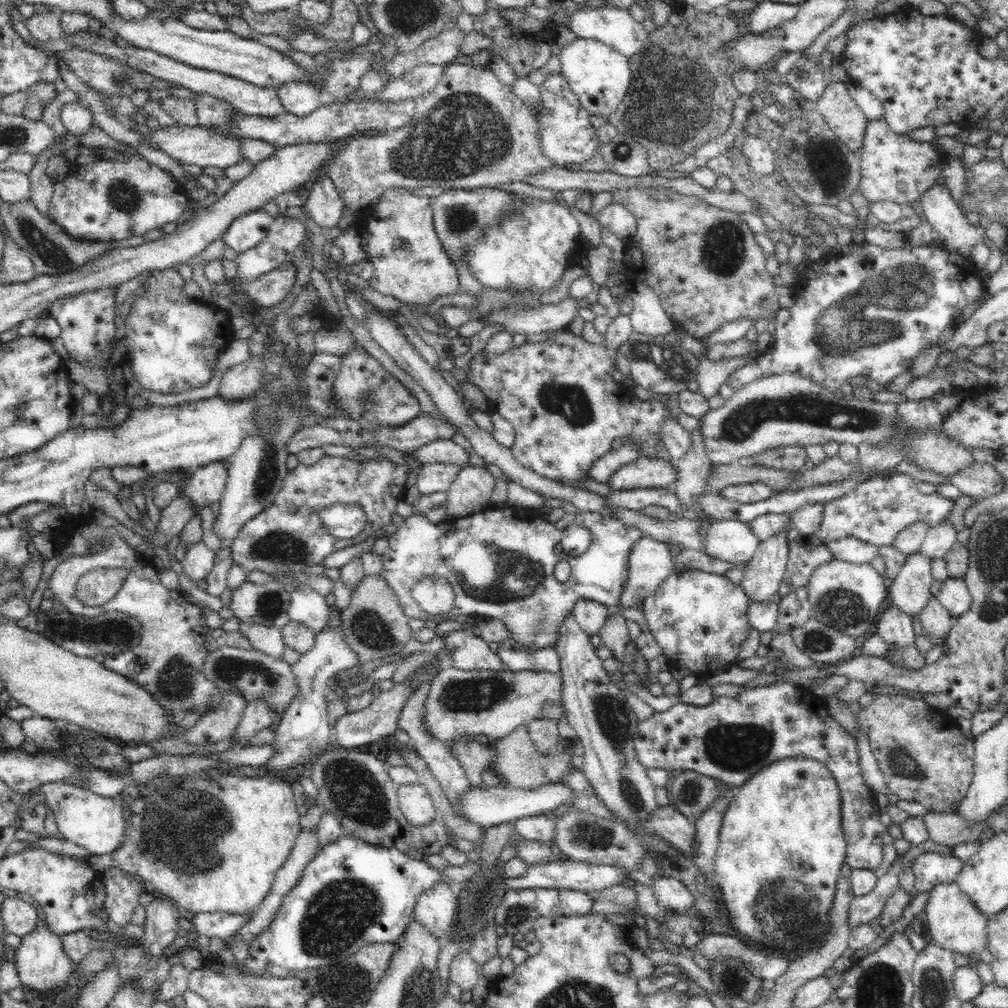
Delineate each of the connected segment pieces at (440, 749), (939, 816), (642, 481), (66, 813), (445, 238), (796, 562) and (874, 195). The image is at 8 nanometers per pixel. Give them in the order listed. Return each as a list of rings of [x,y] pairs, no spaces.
[[[436,655],[431,659],[426,656],[421,666],[405,676],[405,680],[411,682],[411,693],[407,696],[402,708],[399,710],[395,725],[398,730],[407,732],[410,741],[409,745],[426,759],[430,771],[434,773],[434,776],[440,781],[440,785],[444,787],[444,794],[446,798],[450,799],[451,806],[462,816],[460,807],[458,807],[457,798],[470,786],[470,779],[466,776],[464,769],[459,765],[456,757],[448,751],[446,747],[447,743],[440,741],[440,739],[434,737],[428,731],[428,725],[426,725],[426,719],[424,719],[424,714],[426,714],[426,700],[428,700],[428,692],[430,692],[432,680],[445,665],[447,664]]]
[[[926,812],[921,816],[922,821],[924,821],[924,826],[926,826],[926,831],[928,831],[928,837],[932,842],[940,845],[942,848],[955,847],[962,842],[970,842],[970,840],[976,840],[976,838],[981,838],[981,840],[986,841],[987,838],[994,836],[994,834],[1007,831],[1002,830],[992,833],[990,826],[986,826],[986,821],[978,826],[968,825],[964,819],[960,819],[960,816],[955,813]]]
[[[640,457],[624,466],[618,466],[605,483],[614,490],[666,488],[673,492],[676,478],[678,478],[678,470],[675,466],[670,467],[660,458],[650,460]]]
[[[51,782],[37,786],[52,808],[58,829],[65,840],[84,849],[90,855],[106,855],[120,847],[127,828],[125,808],[113,798],[102,796],[86,787],[70,783]]]
[[[500,187],[479,189],[446,189],[431,199],[433,227],[446,256],[454,263],[461,260],[467,264],[468,250],[478,244],[494,226],[500,226],[506,218],[522,214],[530,197]]]
[[[801,536],[789,542],[787,565],[783,576],[782,584],[779,586],[779,594],[783,597],[786,596],[792,590],[796,590],[800,587],[806,587],[809,579],[812,576],[812,572],[822,564],[834,560],[834,553],[830,551],[830,548],[826,546],[826,542],[812,536]]]
[[[867,118],[858,153],[862,175],[859,190],[864,198],[869,204],[895,202],[903,207],[918,202],[934,186],[946,159],[932,141],[916,141],[907,134],[894,133],[882,118]]]

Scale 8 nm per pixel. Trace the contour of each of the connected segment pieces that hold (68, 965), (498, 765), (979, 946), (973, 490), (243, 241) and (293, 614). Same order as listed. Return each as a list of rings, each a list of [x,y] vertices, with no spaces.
[[[38,919],[34,928],[21,937],[21,944],[14,952],[21,986],[44,991],[60,988],[68,980],[74,964],[64,951],[61,935],[54,933],[46,921]]]
[[[518,726],[508,736],[492,741],[494,759],[491,769],[513,787],[540,788],[551,782],[542,767],[544,755],[531,741],[525,726]]]
[[[956,882],[938,884],[930,891],[932,895],[925,905],[921,926],[928,940],[945,950],[964,956],[981,954],[989,948],[989,918],[982,913],[980,907],[976,906],[974,899],[962,892]]]
[[[972,462],[966,469],[956,472],[956,474],[946,478],[946,483],[956,486],[961,494],[976,497],[976,500],[1002,492],[1004,490],[1004,479],[994,471],[994,468],[986,462]]]
[[[263,209],[250,210],[230,224],[221,236],[224,246],[242,254],[246,250],[258,246],[268,235],[275,218],[264,212]]]
[[[306,583],[295,584],[289,600],[289,619],[308,625],[316,634],[322,632],[330,612],[324,597]]]

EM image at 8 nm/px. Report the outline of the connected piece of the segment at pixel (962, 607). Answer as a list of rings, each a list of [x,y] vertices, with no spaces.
[[[949,577],[942,582],[940,591],[936,594],[938,600],[952,617],[966,615],[971,608],[972,595],[965,579]]]

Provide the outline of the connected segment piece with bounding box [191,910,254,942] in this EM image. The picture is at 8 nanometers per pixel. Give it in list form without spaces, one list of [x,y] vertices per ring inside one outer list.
[[[254,910],[246,914],[202,912],[194,914],[191,921],[198,936],[206,936],[208,939],[218,938],[225,942],[253,912]]]

